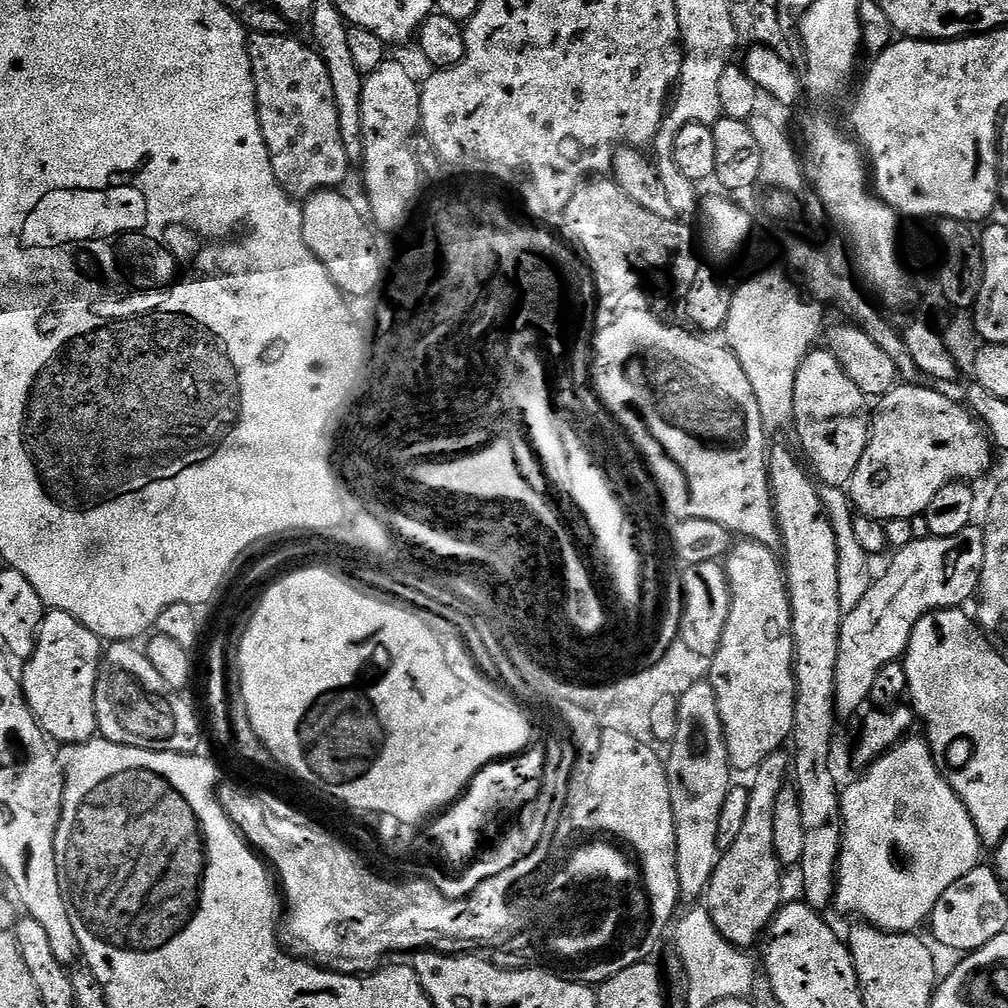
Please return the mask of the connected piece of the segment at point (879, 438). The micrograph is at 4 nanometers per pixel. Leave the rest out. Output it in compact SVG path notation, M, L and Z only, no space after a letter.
M900 382L896 387L891 388L889 392L879 401L880 404L875 405L874 415L870 420L870 435L868 445L862 454L862 462L858 462L858 470L854 470L850 483L847 485L846 491L851 499L852 507L859 515L869 516L875 520L911 520L916 515L922 515L928 511L930 502L934 502L934 494L938 494L938 490L942 490L946 484L954 484L957 482L976 482L979 476L984 476L992 468L992 452L994 453L994 445L986 431L985 425L976 418L975 415L961 401L960 404L956 400L951 400L944 392L939 392L939 387L928 386L932 388L923 388L920 382Z

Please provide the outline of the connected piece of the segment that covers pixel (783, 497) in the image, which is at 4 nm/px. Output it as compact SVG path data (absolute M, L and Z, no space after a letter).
M773 447L768 453L768 482L786 557L784 568L792 603L792 641L796 647L796 721L790 737L791 743L796 743L796 756L794 752L790 768L794 773L794 787L800 793L802 826L806 829L806 850L802 850L798 871L804 879L803 903L824 910L836 899L836 868L840 865L844 833L840 813L842 788L836 785L836 776L832 773L832 739L838 723L836 667L842 605L838 596L838 546L834 526L824 509L817 481L801 464L788 448Z

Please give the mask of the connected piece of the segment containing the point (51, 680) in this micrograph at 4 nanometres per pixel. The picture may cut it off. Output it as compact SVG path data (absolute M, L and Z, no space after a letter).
M55 610L45 615L34 654L23 665L22 683L34 718L57 745L85 744L97 735L96 683L100 677L101 659L100 637L82 626L82 622Z

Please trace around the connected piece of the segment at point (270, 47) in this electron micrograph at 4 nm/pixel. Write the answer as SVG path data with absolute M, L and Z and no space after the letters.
M253 32L248 37L248 53L252 63L254 74L254 86L256 87L256 105L258 106L258 118L262 126L262 138L266 142L266 150L270 154L270 166L274 170L274 178L284 188L284 191L293 198L307 198L313 192L321 190L336 190L340 183L348 176L350 161L346 154L346 146L342 146L342 134L338 126L338 106L334 102L334 86L330 86L330 74L326 70L326 62L320 57L319 52L311 43L303 44L300 40L291 40L291 35L276 35L274 33Z

